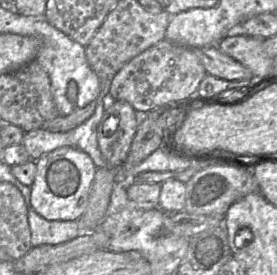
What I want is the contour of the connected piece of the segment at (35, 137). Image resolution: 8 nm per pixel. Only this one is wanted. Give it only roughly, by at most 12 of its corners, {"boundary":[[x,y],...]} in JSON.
{"boundary":[[71,130],[26,132],[21,143],[31,160],[73,147]]}

